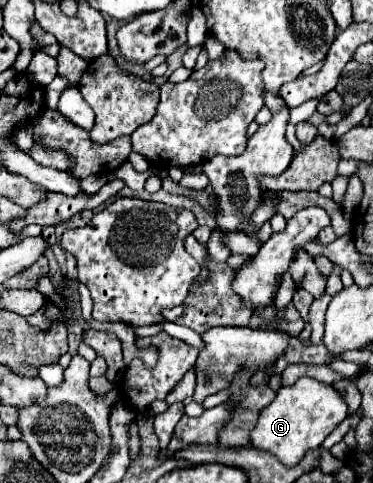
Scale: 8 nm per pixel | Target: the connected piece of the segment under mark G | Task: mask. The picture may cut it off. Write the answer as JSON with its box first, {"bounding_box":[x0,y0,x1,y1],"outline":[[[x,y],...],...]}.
{"bounding_box":[250,379,348,465],"outline":[[[298,379],[290,387],[282,387],[274,401],[260,411],[260,419],[250,433],[250,445],[276,455],[284,465],[296,465],[308,449],[320,447],[320,443],[336,429],[348,415],[348,403],[334,385],[324,385],[316,379]]]}

